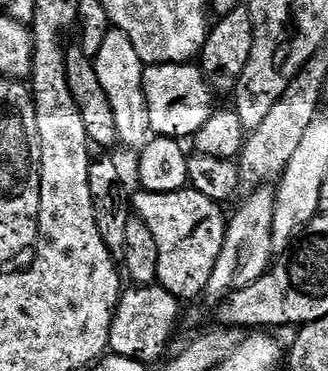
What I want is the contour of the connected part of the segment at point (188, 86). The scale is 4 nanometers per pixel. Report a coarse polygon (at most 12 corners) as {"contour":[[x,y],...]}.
{"contour":[[196,63],[144,70],[158,137],[195,138],[214,108]]}

